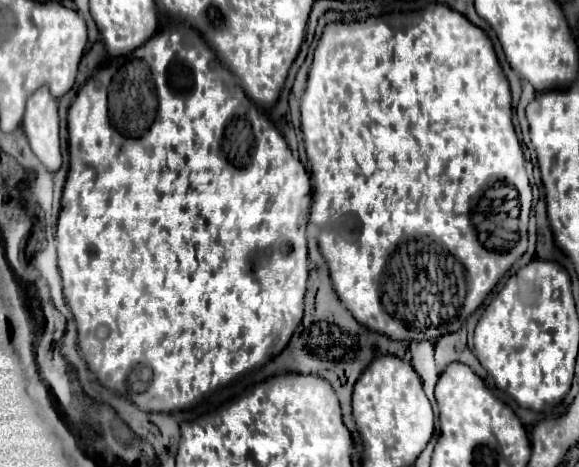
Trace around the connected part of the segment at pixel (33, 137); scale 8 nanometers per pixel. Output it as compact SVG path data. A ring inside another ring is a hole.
M46 87L30 95L22 119L24 135L48 171L58 171L62 165L58 139L58 101Z

